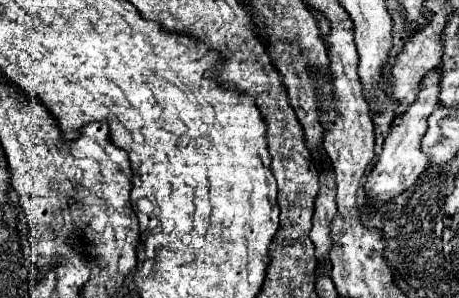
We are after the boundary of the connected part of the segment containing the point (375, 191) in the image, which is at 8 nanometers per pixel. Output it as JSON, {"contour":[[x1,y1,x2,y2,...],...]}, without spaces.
{"contour":[[433,69,427,73,427,77,421,83,421,93,417,95,417,99,409,105,409,109,397,117,397,121,391,127,391,133,387,135,385,143,383,143,383,153,375,165,375,169,369,173,367,183,365,183,365,191,367,197,373,205,383,205,389,199,393,199,397,193,405,191,409,185,413,185,417,181,417,177,427,169,429,165,429,157,425,157,425,153,421,153,421,137,425,137,425,129,427,129,427,119,433,113,437,101,437,93,439,93,439,85,441,85,441,69]]}

